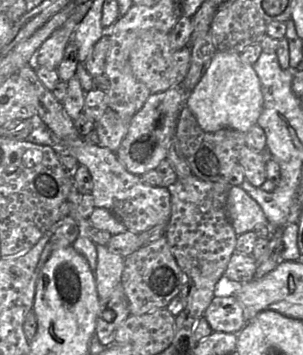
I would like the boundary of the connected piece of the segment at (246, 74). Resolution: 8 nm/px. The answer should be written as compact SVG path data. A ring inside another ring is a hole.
M220 50L213 56L198 84L188 92L185 105L191 109L200 127L206 132L232 128L247 133L257 124L262 110L260 80L253 65L245 62L240 53Z

